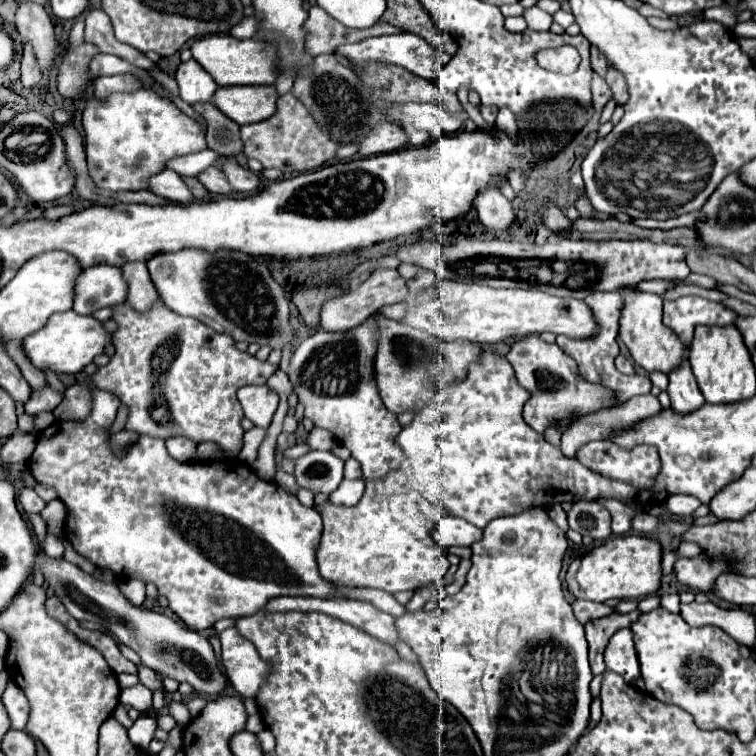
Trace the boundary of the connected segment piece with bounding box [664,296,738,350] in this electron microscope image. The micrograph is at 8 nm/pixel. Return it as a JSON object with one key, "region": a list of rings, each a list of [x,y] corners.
{"region":[[[678,298],[664,302],[664,326],[676,332],[686,350],[692,344],[694,330],[700,324],[706,326],[734,326],[738,314],[722,302],[710,302],[706,298]]]}

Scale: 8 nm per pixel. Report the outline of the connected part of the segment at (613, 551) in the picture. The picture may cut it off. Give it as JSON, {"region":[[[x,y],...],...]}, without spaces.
{"region":[[[616,536],[594,546],[584,556],[572,560],[566,572],[566,584],[574,598],[606,602],[610,598],[642,598],[660,588],[662,548],[646,536]]]}

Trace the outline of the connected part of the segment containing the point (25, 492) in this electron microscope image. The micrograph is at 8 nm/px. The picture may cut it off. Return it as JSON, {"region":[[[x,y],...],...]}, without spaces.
{"region":[[[22,488],[20,490],[20,504],[22,504],[22,508],[26,510],[26,512],[42,512],[42,508],[46,506],[40,498],[38,498],[38,494],[32,490],[32,488]]]}

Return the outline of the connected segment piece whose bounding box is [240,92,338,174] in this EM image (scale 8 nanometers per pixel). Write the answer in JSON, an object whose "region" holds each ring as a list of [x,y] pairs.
{"region":[[[290,92],[280,96],[278,100],[278,112],[262,122],[246,124],[240,128],[240,136],[244,142],[244,154],[246,158],[256,158],[264,168],[278,168],[284,174],[298,174],[320,168],[324,162],[332,160],[336,154],[336,146],[326,132],[322,132],[316,124],[310,112],[302,108],[302,102],[296,100]]]}

